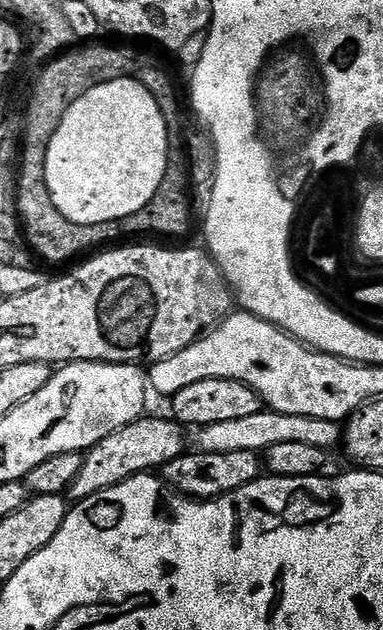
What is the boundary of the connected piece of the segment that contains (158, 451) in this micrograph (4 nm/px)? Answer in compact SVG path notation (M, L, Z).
M144 415L139 420L113 431L113 435L105 435L101 443L86 450L81 471L77 471L77 479L73 479L69 490L72 502L89 499L89 495L97 495L101 490L113 487L139 473L162 470L173 459L177 459L185 451L183 445L184 426L174 419L166 421L163 417Z

